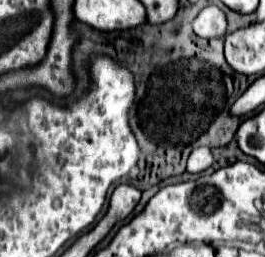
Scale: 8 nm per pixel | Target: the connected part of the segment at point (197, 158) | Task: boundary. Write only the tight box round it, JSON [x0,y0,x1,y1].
[187,146,213,174]

